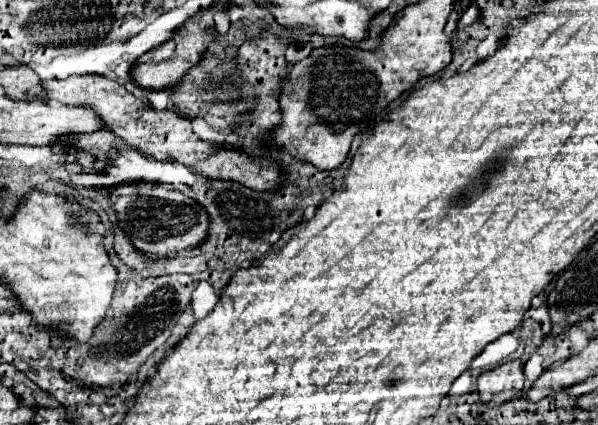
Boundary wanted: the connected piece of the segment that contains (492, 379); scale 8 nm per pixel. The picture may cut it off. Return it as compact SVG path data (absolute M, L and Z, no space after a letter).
M511 360L493 370L483 372L477 380L477 394L483 404L497 406L517 398L517 394L523 390L523 382L523 364Z

